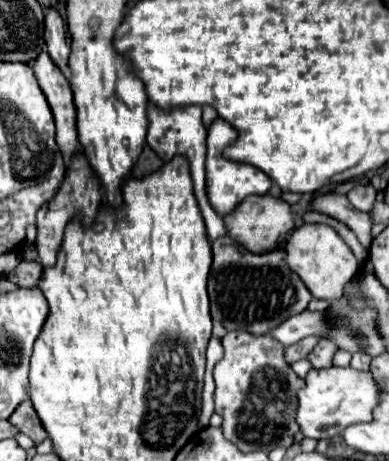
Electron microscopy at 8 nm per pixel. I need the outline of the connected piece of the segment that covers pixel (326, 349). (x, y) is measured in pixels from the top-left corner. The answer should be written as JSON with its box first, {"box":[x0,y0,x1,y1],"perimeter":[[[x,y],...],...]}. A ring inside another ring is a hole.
{"box":[308,339,338,369],"perimeter":[[[322,339],[322,341],[312,349],[312,353],[308,355],[308,361],[310,361],[312,367],[316,367],[316,369],[330,367],[330,365],[332,365],[332,355],[334,355],[336,351],[338,351],[338,347],[336,347],[334,341]]]}

